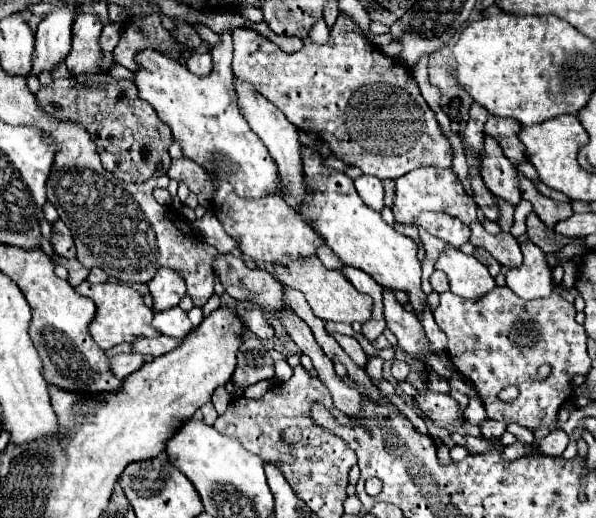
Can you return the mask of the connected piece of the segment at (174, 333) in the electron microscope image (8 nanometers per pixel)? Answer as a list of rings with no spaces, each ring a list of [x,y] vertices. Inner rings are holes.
[[[171,307],[165,311],[157,311],[151,325],[169,337],[187,337],[191,331],[191,321],[181,307]]]

